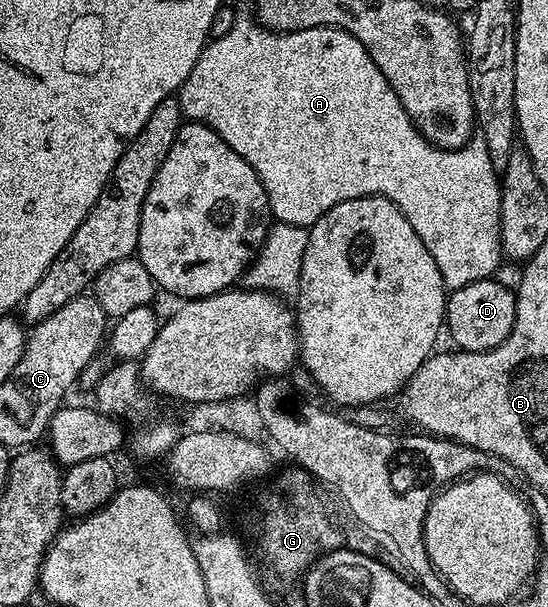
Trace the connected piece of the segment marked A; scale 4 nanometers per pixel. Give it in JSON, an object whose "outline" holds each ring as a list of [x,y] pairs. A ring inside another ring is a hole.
{"outline":[[[236,18],[229,33],[215,39],[212,38],[203,48],[201,57],[197,57],[197,65],[193,65],[193,73],[189,73],[189,77],[185,77],[185,81],[179,87],[177,102],[180,111],[188,120],[212,127],[221,137],[221,141],[225,141],[225,145],[229,145],[229,149],[233,149],[233,153],[237,153],[245,161],[249,161],[249,165],[257,173],[257,177],[265,189],[275,223],[309,229],[326,211],[333,209],[333,205],[337,205],[341,201],[349,201],[366,195],[380,195],[393,201],[397,205],[397,209],[401,209],[401,213],[407,218],[409,225],[413,225],[417,237],[421,237],[425,249],[429,249],[429,253],[433,253],[433,261],[437,261],[437,269],[441,269],[443,286],[447,288],[448,292],[456,291],[482,279],[492,278],[496,274],[494,271],[499,267],[499,259],[504,258],[503,246],[499,243],[501,179],[489,157],[489,149],[485,149],[482,138],[479,137],[472,138],[470,143],[466,143],[464,147],[458,147],[455,151],[446,151],[445,148],[436,147],[434,143],[430,143],[419,132],[418,127],[409,117],[409,113],[405,113],[397,93],[393,93],[389,81],[385,81],[381,69],[377,69],[373,57],[369,57],[365,45],[361,41],[357,41],[355,35],[342,31],[340,27],[314,27],[304,31],[268,31],[254,18]]]}

